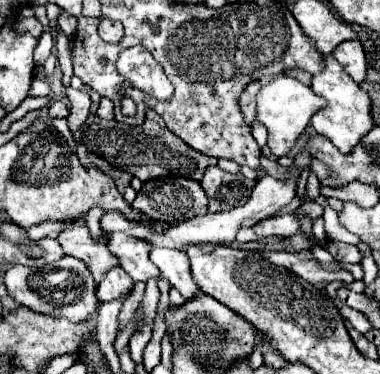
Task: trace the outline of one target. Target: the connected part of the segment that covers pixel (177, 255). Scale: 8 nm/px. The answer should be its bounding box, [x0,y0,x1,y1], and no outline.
[150,247,202,301]

